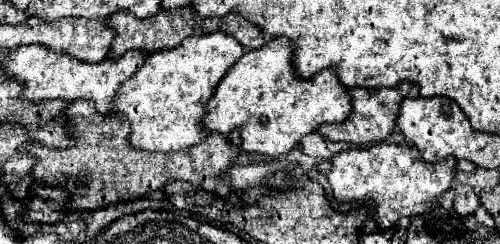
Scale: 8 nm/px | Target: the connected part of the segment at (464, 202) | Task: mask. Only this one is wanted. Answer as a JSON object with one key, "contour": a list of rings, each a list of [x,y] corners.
{"contour":[[[458,186],[454,188],[454,210],[462,216],[468,216],[468,214],[474,214],[474,210],[480,206],[480,200],[478,200],[478,194],[470,188],[470,186]]]}

